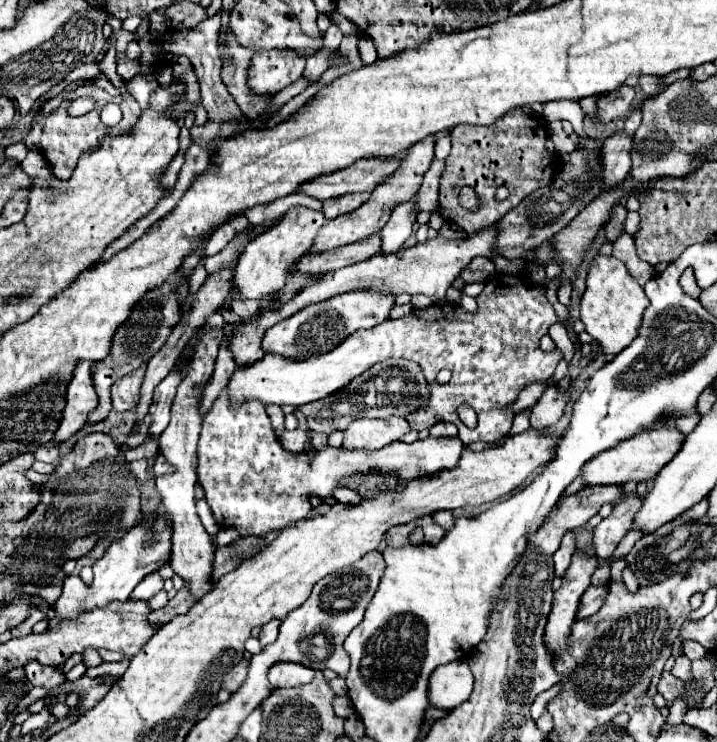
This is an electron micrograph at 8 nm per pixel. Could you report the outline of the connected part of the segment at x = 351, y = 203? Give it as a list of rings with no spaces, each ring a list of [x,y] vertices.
[[[358,193],[358,195],[340,195],[332,197],[328,201],[322,201],[322,213],[326,219],[334,219],[338,215],[354,211],[358,205],[362,205],[368,199],[368,193]]]

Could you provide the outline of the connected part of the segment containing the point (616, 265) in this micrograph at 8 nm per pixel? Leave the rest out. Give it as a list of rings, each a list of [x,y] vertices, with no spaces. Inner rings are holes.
[[[598,255],[592,259],[586,279],[586,291],[580,303],[580,319],[586,325],[586,331],[604,347],[606,355],[618,355],[624,347],[628,347],[628,343],[632,343],[646,307],[648,299],[644,289],[620,259],[612,255]]]

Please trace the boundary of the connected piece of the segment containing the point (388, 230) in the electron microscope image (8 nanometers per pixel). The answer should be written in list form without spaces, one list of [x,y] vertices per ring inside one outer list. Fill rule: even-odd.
[[[410,199],[408,203],[402,203],[392,211],[390,221],[380,231],[382,239],[382,253],[398,253],[404,245],[404,241],[412,235],[412,227],[416,221],[416,199]]]

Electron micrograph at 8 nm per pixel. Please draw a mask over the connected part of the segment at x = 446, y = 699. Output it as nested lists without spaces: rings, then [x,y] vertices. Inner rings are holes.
[[[464,659],[440,665],[430,675],[430,703],[440,709],[454,709],[472,693],[472,671]]]

